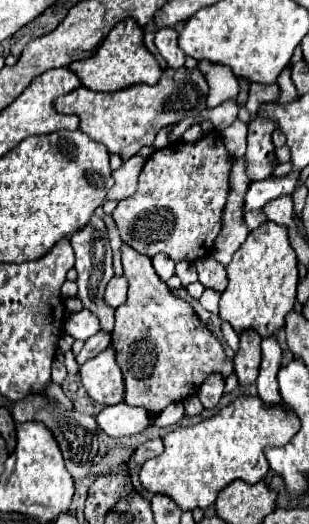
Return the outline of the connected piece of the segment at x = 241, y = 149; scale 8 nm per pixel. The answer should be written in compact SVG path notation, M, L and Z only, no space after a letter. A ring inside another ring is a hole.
M236 119L228 129L222 131L224 145L232 157L244 157L246 153L246 123Z

